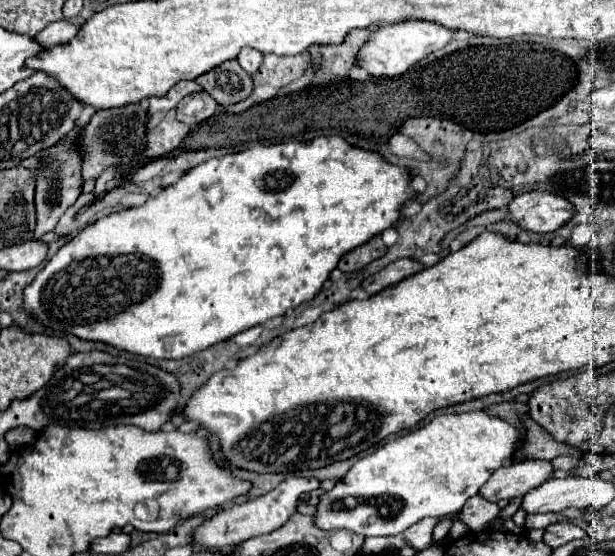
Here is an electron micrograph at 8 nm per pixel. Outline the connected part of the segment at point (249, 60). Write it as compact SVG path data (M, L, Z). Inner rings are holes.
M243 48L241 54L237 56L237 62L241 64L241 68L243 68L249 76L253 76L253 74L259 72L259 66L263 64L263 54L259 54L259 52L253 50L253 48Z

